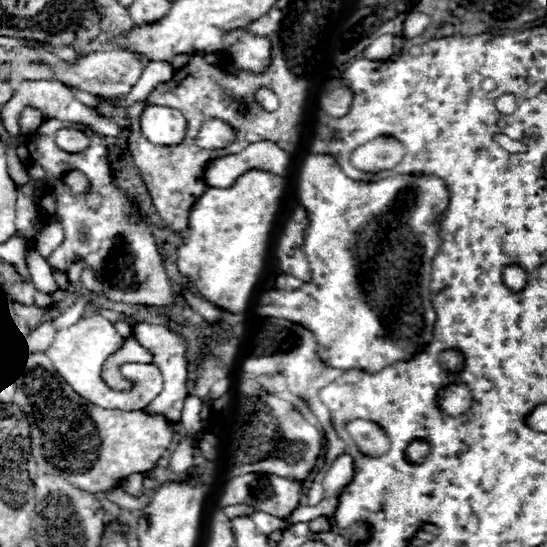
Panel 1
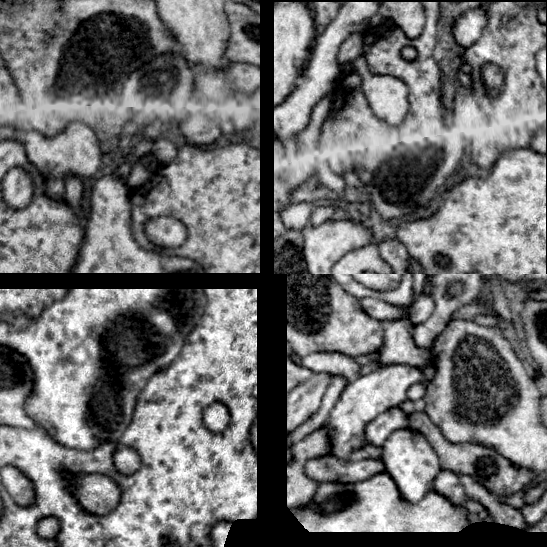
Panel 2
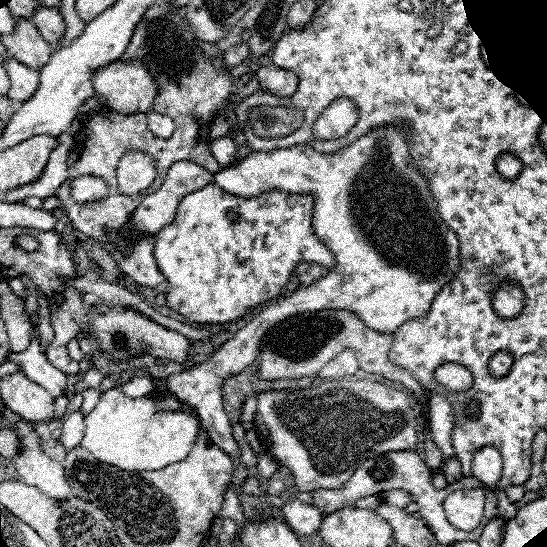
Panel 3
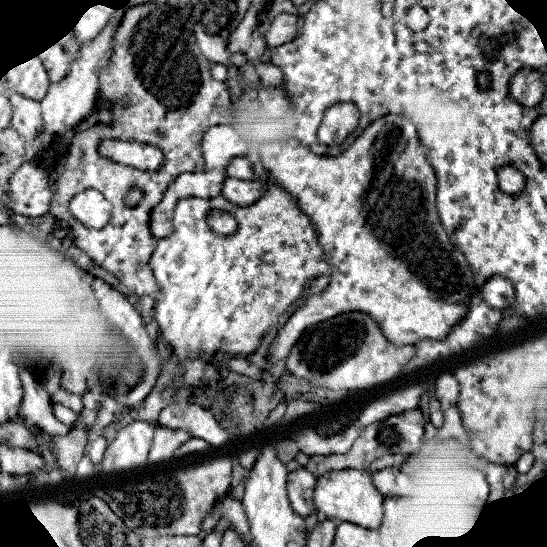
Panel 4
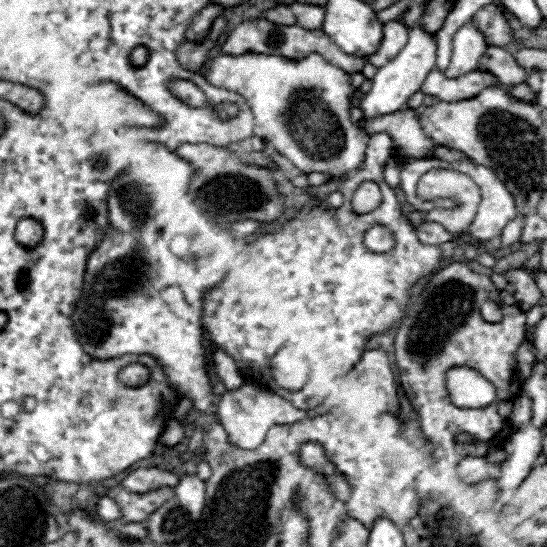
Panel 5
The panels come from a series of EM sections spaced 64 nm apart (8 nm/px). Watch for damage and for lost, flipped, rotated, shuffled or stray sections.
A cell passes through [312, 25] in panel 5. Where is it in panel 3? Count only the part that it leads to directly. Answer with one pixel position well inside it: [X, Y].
[413, 533]

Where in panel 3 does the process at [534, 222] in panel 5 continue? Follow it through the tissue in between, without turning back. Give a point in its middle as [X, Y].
[71, 431]

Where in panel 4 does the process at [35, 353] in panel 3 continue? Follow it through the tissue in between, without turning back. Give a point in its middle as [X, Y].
[66, 417]

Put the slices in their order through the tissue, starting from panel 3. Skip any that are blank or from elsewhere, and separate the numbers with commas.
3, 1, 4, 2, 5

